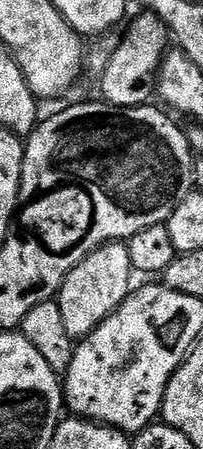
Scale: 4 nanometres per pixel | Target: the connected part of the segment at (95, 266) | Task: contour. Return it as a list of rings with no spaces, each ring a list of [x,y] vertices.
[[[121,242],[96,248],[83,262],[76,264],[61,283],[61,291],[55,297],[63,314],[63,326],[67,326],[67,334],[74,338],[84,338],[94,332],[129,295],[129,272],[133,271],[128,247]]]

